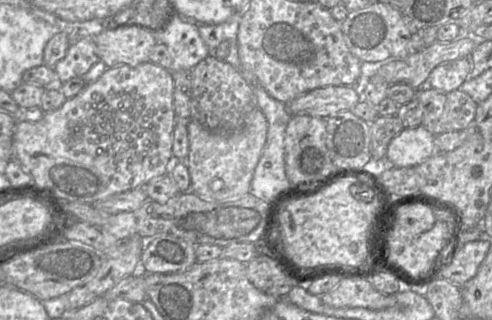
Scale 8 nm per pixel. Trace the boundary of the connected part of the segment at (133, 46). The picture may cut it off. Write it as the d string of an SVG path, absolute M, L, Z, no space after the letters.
M129 25L101 32L93 38L99 60L107 68L148 62L152 48L158 43L153 31Z

